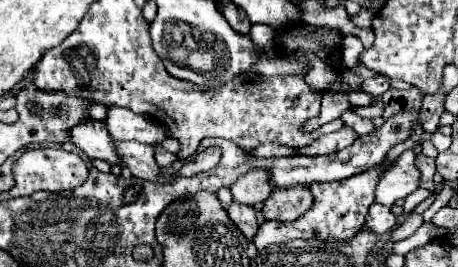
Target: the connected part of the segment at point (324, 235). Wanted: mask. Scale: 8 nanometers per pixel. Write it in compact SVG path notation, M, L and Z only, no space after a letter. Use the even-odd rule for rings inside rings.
M384 160L382 164L358 174L358 176L352 176L352 178L346 178L346 180L340 180L340 182L320 182L320 184L310 184L310 192L314 196L314 202L312 202L312 208L296 218L292 224L284 224L284 222L276 222L276 220L270 220L270 222L264 222L256 236L254 236L254 246L258 250L264 250L266 246L270 244L282 244L282 242L292 242L296 238L300 240L312 240L314 236L318 240L338 240L338 242L348 242L352 236L356 236L362 228L364 228L364 218L368 214L368 208L370 204L374 202L374 190L376 190L376 184L380 180L380 176L388 170L388 166L392 166L396 162L394 160Z

